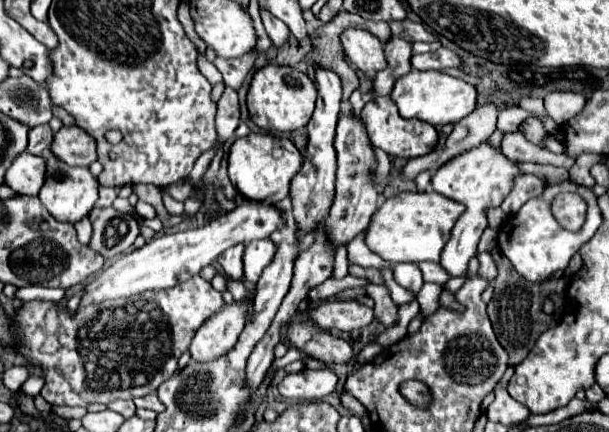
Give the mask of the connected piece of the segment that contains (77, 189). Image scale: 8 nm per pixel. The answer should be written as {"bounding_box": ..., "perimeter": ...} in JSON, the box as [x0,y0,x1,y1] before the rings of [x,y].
{"bounding_box":[38,149,98,223],"perimeter":[[[50,149],[44,153],[46,157],[46,175],[44,175],[44,187],[38,193],[38,199],[42,205],[58,219],[58,221],[70,221],[76,223],[84,215],[88,215],[98,199],[98,181],[86,167],[70,167],[64,161],[60,161]]]}

